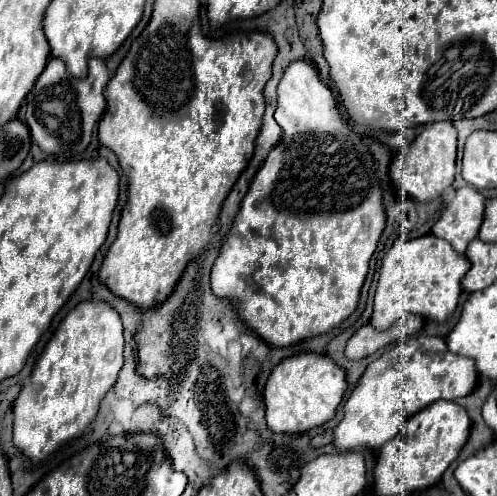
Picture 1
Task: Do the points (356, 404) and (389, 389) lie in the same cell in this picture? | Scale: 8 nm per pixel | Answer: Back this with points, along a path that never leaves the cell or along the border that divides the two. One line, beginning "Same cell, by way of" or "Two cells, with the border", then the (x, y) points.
Same cell, by way of (365, 402)

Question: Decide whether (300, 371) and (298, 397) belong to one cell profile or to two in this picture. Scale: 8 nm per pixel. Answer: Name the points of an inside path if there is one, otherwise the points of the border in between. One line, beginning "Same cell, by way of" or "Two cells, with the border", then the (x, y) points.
Same cell, by way of (298, 384)

